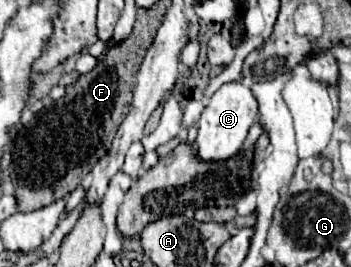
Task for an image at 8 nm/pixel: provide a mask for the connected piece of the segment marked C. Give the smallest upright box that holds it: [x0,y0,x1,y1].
[193,82,257,162]

